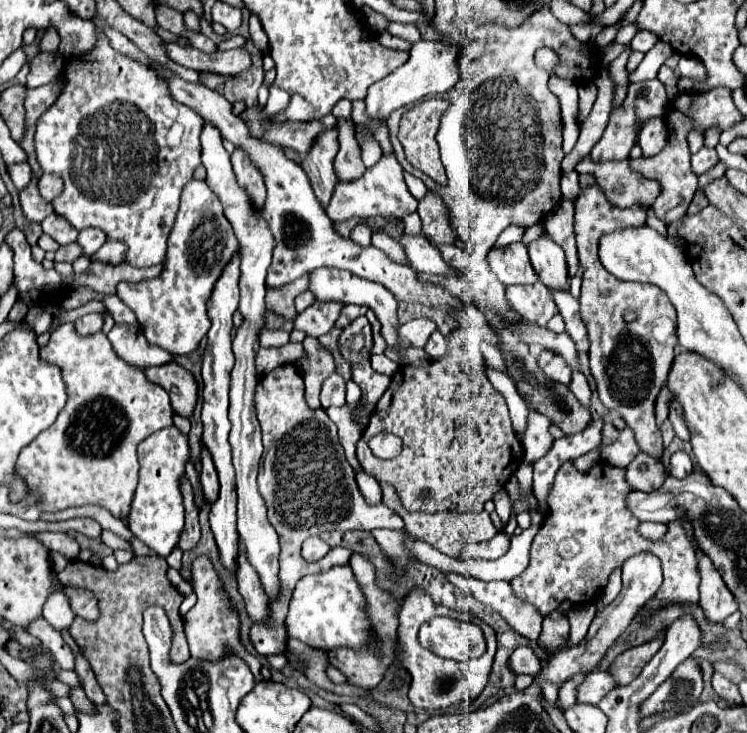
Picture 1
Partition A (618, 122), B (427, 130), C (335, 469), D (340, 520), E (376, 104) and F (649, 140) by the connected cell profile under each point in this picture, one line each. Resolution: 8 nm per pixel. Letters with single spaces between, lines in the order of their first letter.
A
B
C D
E
F

